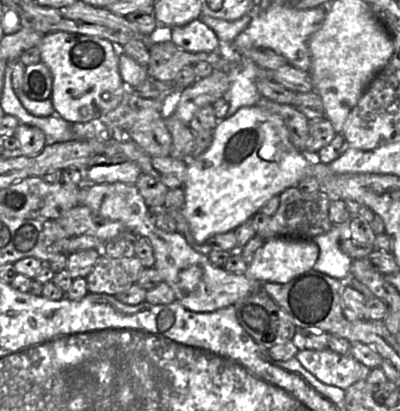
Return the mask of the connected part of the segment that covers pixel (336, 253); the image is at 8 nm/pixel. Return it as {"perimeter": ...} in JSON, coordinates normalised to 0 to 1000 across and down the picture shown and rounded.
{"perimeter":[[[855,547],[830,555],[780,584],[798,601],[798,625],[783,650],[790,659],[858,684],[878,674],[883,630],[850,606],[855,584],[875,579],[875,560]]]}

